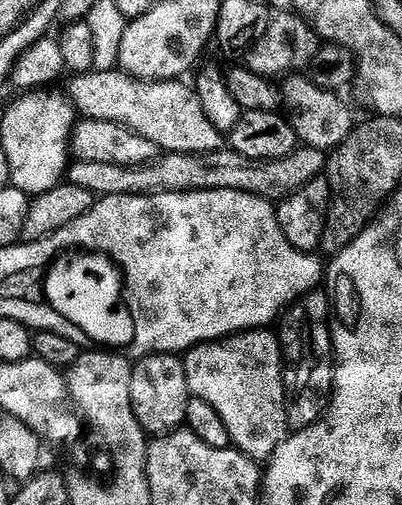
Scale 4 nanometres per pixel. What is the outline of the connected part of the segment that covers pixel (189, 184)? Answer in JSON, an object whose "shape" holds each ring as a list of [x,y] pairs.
{"shape":[[[221,146],[216,152],[182,154],[170,152],[156,154],[145,164],[127,162],[92,162],[77,159],[66,168],[67,183],[82,186],[97,197],[106,196],[157,196],[171,192],[217,192],[234,190],[251,196],[260,196],[269,202],[279,202],[299,191],[310,180],[315,180],[325,171],[326,156],[318,149],[300,146],[286,158],[277,160],[251,160],[233,152],[231,147]]]}

